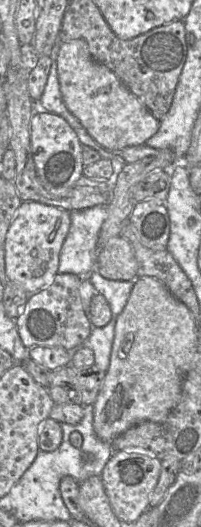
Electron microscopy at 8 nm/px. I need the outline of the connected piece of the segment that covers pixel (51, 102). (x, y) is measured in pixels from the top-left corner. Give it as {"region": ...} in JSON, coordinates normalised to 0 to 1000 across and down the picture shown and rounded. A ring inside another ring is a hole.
{"region":[[[289,68],[249,101],[254,127],[239,139],[239,148],[214,178],[204,180],[199,188],[174,195],[199,207],[313,222],[373,249],[408,275],[443,277],[478,285],[498,292],[502,300],[562,304],[572,300],[562,288],[572,288],[577,285],[532,285],[498,273],[473,269],[443,256],[433,247],[398,233],[398,230],[333,207],[328,199],[318,197],[299,175],[279,121],[279,110],[289,104],[299,83],[308,82],[294,76]]]}

